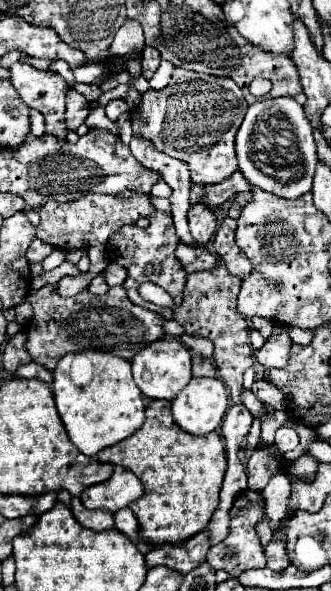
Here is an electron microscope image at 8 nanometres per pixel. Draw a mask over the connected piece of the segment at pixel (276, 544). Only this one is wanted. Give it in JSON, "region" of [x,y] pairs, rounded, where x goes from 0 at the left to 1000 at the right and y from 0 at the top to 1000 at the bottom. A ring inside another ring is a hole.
{"region":[[[858,895],[840,898],[840,902],[828,905],[828,912],[804,922],[804,946],[810,946],[810,959],[816,959],[822,966],[852,966],[852,963],[864,963],[864,959],[876,956],[870,939],[858,936],[864,915],[852,915],[846,909],[858,909]]]}

